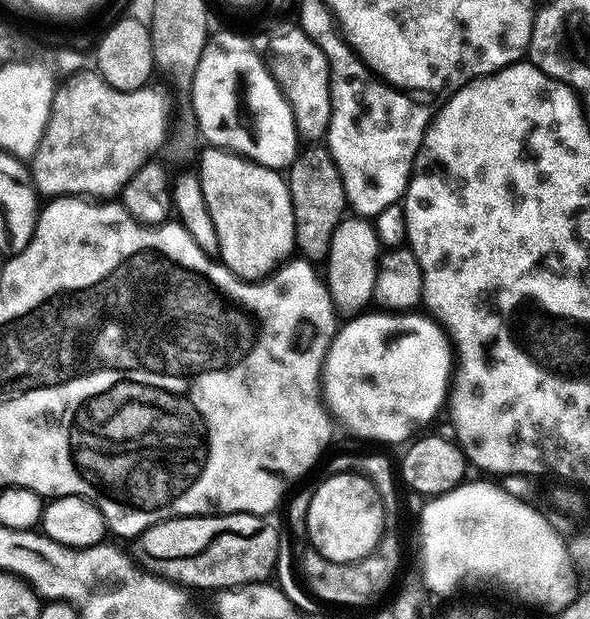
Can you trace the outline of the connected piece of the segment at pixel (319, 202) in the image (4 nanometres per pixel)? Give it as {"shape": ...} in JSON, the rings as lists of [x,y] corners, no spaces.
{"shape":[[[319,142],[308,143],[296,155],[291,167],[286,169],[285,179],[293,202],[295,247],[298,255],[312,262],[326,261],[329,246],[333,242],[333,230],[337,230],[349,208],[343,179],[331,157],[330,149]]]}

